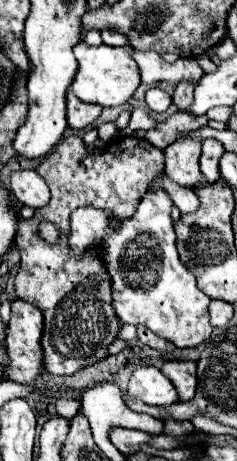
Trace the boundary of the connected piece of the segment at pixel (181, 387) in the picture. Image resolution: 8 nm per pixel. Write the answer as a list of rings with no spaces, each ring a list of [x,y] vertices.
[[[165,362],[161,372],[173,382],[179,400],[191,400],[197,386],[197,364],[195,362]]]

